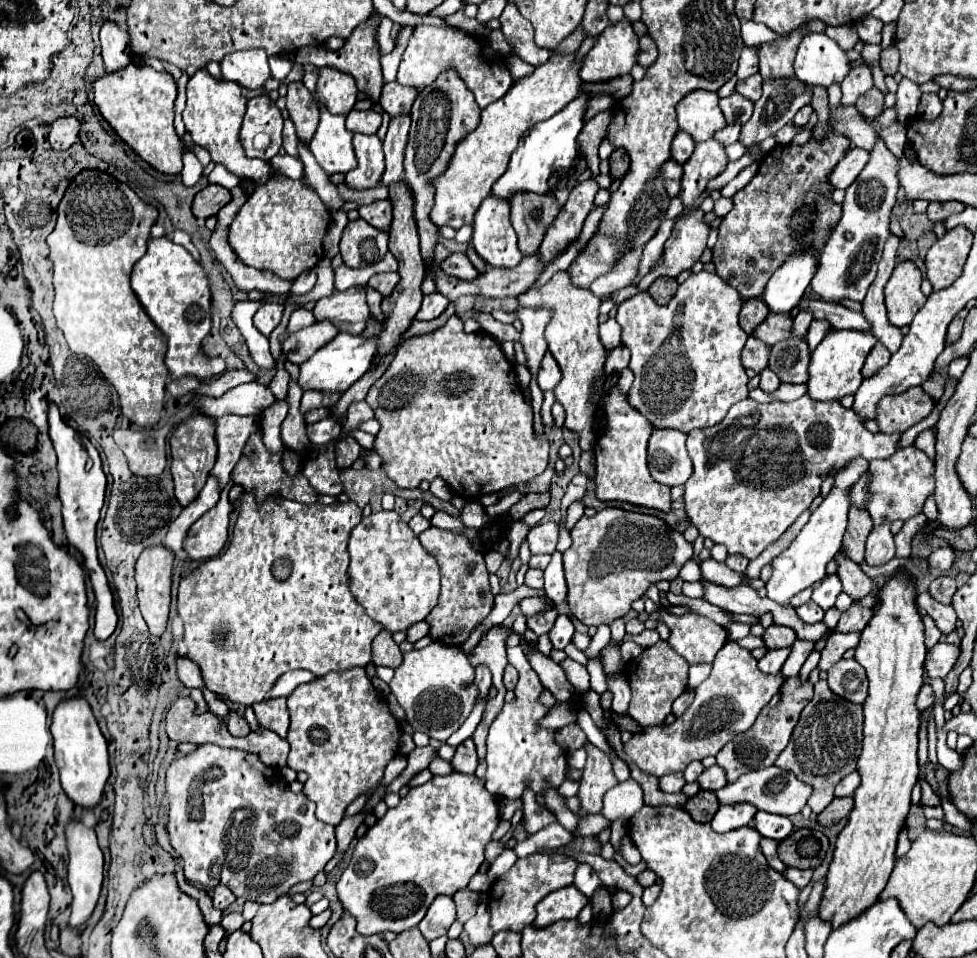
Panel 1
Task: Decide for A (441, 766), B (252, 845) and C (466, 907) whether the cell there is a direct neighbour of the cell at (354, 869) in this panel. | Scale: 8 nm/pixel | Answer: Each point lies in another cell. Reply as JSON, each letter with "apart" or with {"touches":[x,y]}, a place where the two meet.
{"A":{"touches":[444,774]},"B":"apart","C":{"touches":[459,889]}}

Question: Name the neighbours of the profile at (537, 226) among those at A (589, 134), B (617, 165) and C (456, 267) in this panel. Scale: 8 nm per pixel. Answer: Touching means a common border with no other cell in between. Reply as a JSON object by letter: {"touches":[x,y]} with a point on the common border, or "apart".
{"A":"apart","B":"apart","C":"apart"}

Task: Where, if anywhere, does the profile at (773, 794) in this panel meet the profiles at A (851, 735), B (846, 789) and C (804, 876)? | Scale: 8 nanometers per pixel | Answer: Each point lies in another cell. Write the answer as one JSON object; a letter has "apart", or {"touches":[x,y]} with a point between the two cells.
{"A":{"touches":[796,778]},"B":"apart","C":"apart"}

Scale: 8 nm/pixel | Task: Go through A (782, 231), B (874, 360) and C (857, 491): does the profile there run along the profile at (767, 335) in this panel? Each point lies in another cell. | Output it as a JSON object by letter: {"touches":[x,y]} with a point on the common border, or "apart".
{"A":"apart","B":"apart","C":"apart"}

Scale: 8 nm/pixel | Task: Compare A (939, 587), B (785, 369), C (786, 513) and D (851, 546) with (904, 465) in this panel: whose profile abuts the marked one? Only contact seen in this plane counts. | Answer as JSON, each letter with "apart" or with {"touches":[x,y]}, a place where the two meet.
{"A":"apart","B":"apart","C":{"touches":[884,458]},"D":{"touches":[869,516]}}

